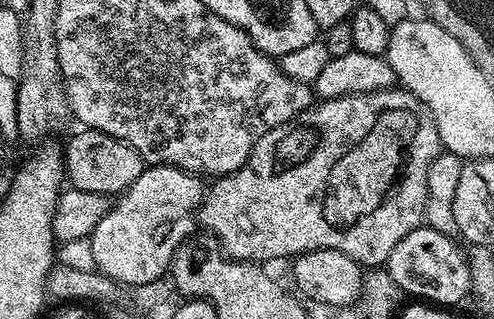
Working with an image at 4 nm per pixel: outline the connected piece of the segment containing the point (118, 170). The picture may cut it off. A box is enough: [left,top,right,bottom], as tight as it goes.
[63,128,145,196]

